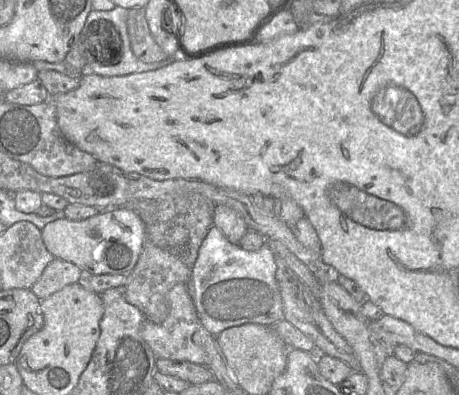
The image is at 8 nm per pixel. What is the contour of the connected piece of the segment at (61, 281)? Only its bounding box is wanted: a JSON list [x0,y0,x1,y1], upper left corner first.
[31,258,84,300]

